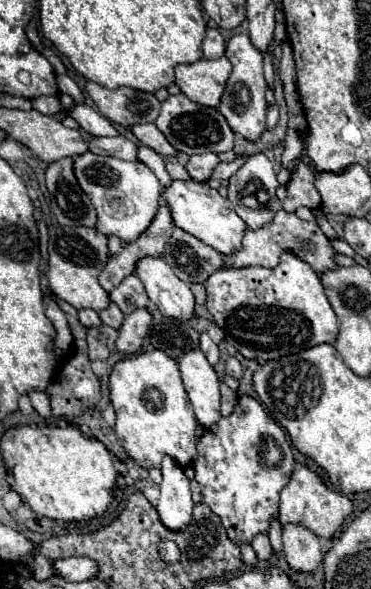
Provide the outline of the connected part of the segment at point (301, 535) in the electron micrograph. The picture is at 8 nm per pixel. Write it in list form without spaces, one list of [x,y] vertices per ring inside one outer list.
[[[302,525],[284,527],[284,555],[292,569],[312,573],[322,563],[322,545],[318,535]]]

